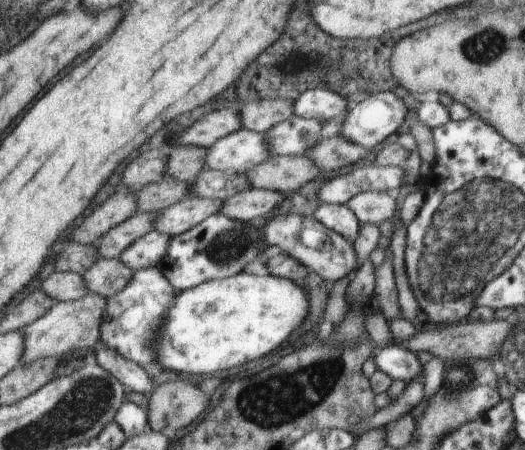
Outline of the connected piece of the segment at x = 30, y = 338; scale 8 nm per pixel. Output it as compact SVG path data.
M95 293L86 294L81 300L56 302L43 317L21 327L23 333L23 355L21 365L47 359L60 358L75 350L88 350L100 341L100 325L103 323L104 310L108 301Z

